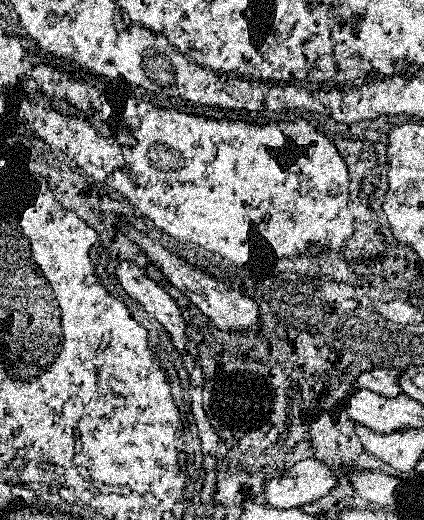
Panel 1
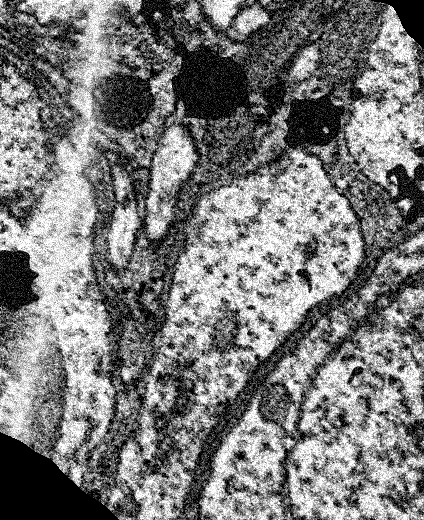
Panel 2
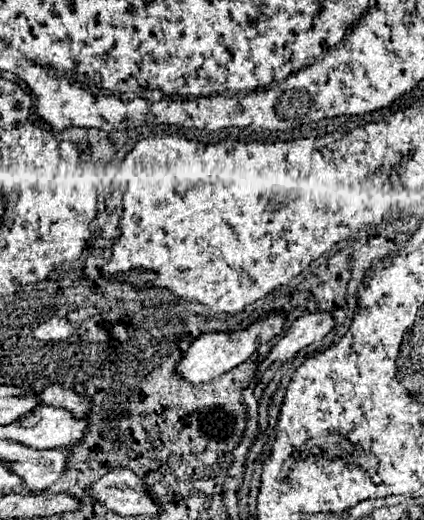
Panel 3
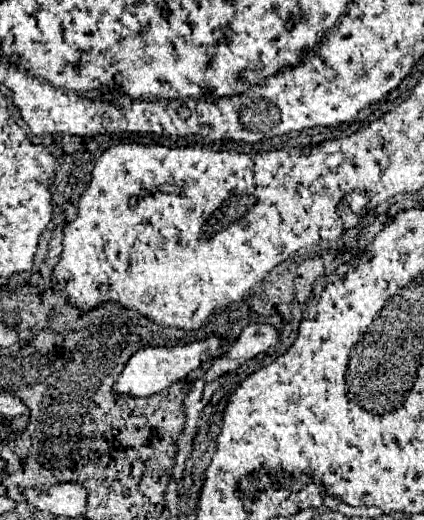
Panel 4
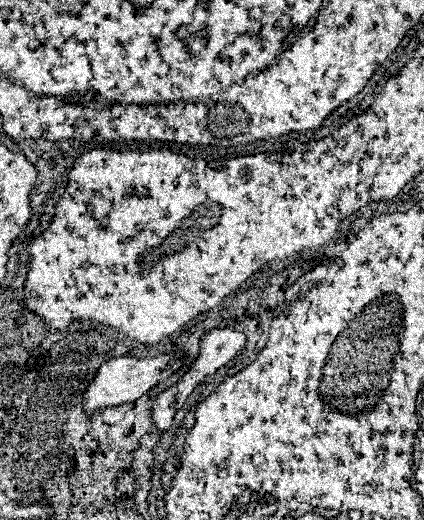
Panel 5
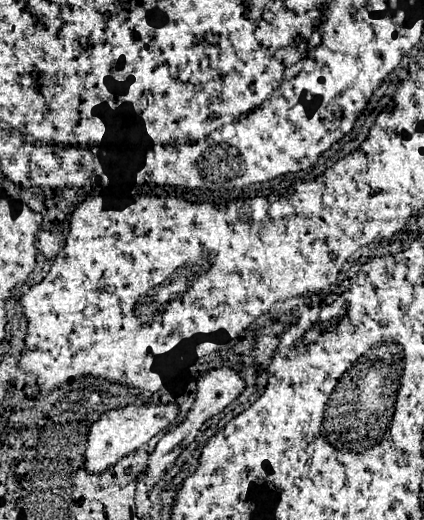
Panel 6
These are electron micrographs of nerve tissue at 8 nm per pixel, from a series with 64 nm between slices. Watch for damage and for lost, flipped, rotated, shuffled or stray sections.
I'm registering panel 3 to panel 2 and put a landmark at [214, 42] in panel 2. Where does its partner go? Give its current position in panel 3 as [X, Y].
[112, 405]

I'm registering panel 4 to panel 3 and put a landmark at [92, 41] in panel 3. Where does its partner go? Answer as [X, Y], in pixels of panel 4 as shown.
[67, 47]

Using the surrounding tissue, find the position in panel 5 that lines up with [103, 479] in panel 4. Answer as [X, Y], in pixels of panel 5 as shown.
[82, 485]

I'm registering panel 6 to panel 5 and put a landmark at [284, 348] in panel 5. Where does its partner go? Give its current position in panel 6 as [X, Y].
[290, 387]

